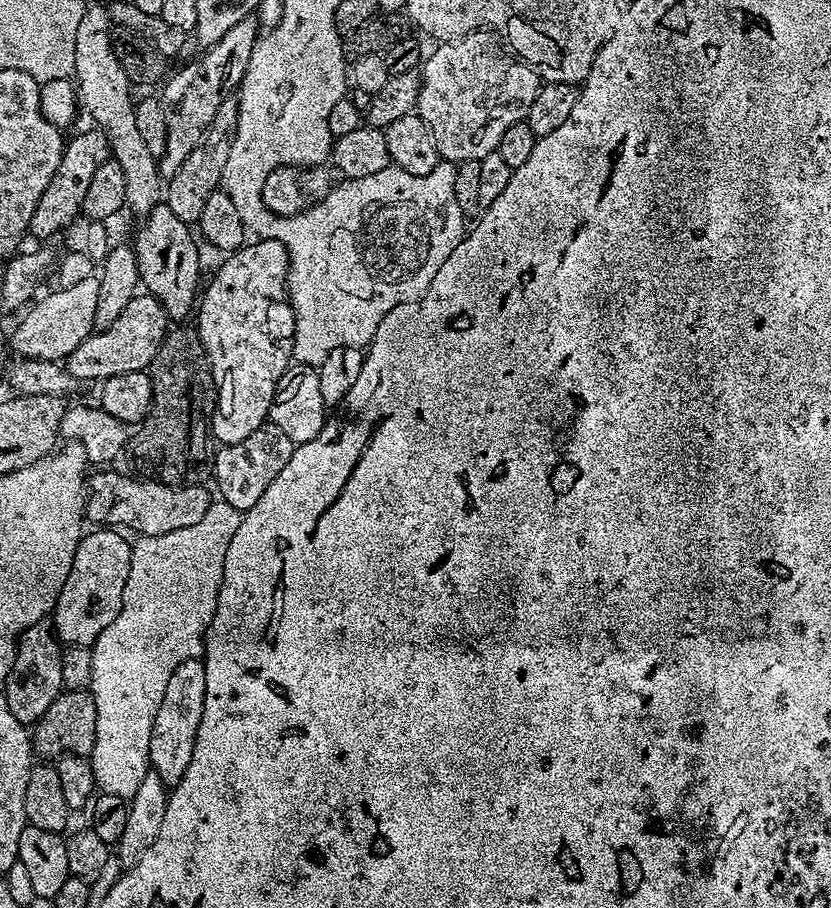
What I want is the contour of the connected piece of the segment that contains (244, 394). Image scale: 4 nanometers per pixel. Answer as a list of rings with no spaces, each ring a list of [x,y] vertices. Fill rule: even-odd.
[[[259,238],[245,243],[244,247],[237,248],[235,252],[225,255],[224,260],[220,264],[220,269],[212,276],[212,281],[205,283],[202,288],[202,295],[198,300],[198,311],[194,316],[194,327],[200,333],[200,340],[204,343],[204,349],[208,355],[208,365],[212,368],[212,376],[216,379],[216,409],[212,411],[212,419],[210,421],[210,432],[213,437],[220,439],[221,445],[237,444],[242,442],[242,438],[254,434],[254,430],[258,430],[258,426],[262,426],[268,420],[268,411],[274,402],[274,394],[278,386],[278,378],[282,378],[282,374],[293,363],[292,339],[294,338],[294,330],[296,329],[296,315],[292,309],[292,301],[288,299],[288,255],[284,249],[284,244],[277,240],[262,240]]]

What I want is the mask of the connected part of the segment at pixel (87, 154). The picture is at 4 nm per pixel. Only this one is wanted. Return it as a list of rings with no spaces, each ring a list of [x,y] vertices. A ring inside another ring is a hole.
[[[89,127],[89,132],[80,132],[73,140],[69,139],[64,146],[64,153],[58,162],[58,170],[54,170],[54,178],[50,178],[50,186],[42,190],[42,198],[38,198],[38,206],[34,210],[34,218],[30,218],[28,232],[36,235],[40,242],[48,242],[51,236],[62,231],[77,215],[81,215],[86,198],[86,189],[98,171],[102,162],[110,159],[108,135],[99,127]]]

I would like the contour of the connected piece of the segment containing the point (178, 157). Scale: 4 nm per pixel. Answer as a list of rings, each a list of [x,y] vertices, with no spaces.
[[[249,18],[238,22],[218,42],[214,42],[203,53],[201,60],[192,60],[185,68],[169,75],[163,81],[162,99],[166,110],[166,150],[158,157],[161,177],[178,174],[178,166],[186,162],[186,157],[194,146],[208,133],[218,106],[226,96],[233,95],[240,87],[240,80],[250,66],[250,54],[258,39],[258,24]]]

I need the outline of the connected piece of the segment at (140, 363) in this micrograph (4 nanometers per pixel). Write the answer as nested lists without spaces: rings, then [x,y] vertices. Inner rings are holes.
[[[138,294],[122,310],[122,315],[114,321],[114,326],[93,331],[66,358],[66,369],[77,382],[96,380],[103,382],[114,374],[143,372],[152,367],[154,354],[158,354],[160,343],[168,332],[170,321],[164,307],[153,296]]]

